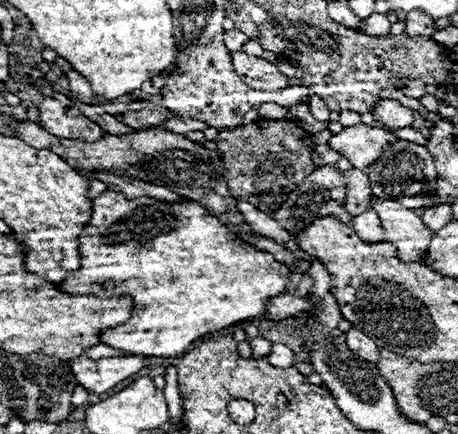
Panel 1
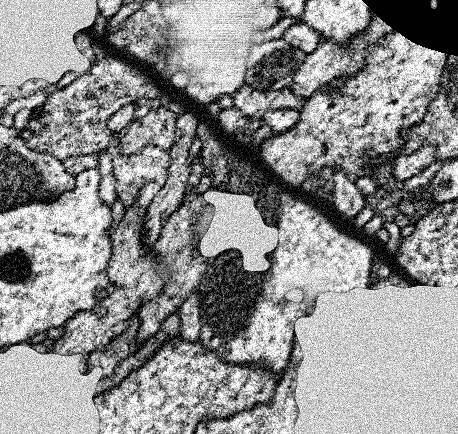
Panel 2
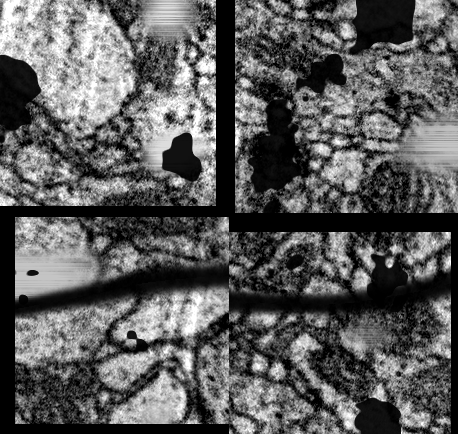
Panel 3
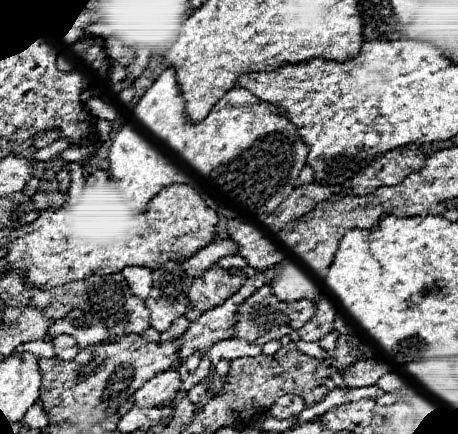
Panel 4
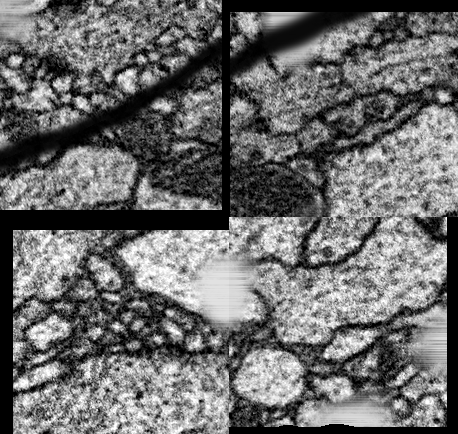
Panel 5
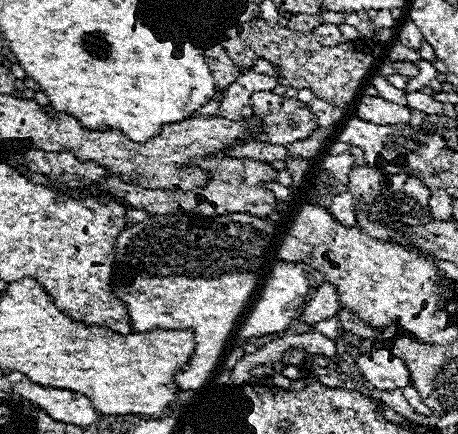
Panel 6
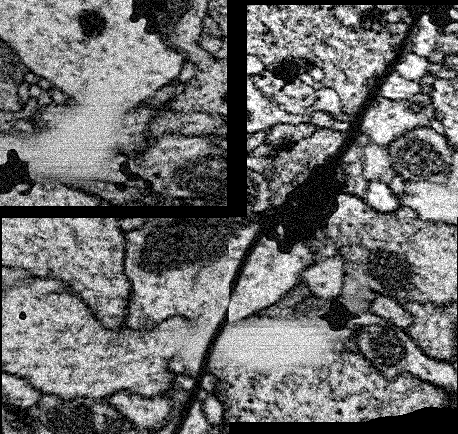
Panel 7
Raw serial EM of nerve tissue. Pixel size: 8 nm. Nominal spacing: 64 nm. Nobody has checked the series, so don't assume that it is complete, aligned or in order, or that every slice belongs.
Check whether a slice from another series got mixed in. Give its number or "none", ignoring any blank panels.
none

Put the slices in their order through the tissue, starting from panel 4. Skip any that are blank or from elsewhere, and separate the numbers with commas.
4, 6, 5, 2, 7, 1, 3

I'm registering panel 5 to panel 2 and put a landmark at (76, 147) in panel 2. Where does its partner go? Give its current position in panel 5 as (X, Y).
(209, 18)

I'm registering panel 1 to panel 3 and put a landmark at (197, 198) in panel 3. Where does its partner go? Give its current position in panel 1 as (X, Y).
(216, 161)

